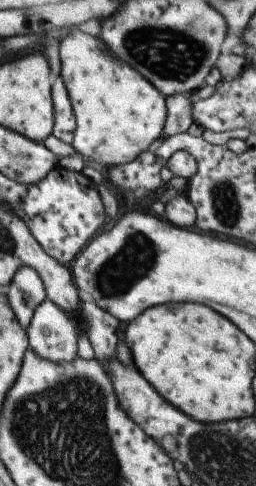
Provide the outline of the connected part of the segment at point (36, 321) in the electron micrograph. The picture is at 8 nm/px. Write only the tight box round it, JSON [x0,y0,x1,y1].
[26,300,79,363]

